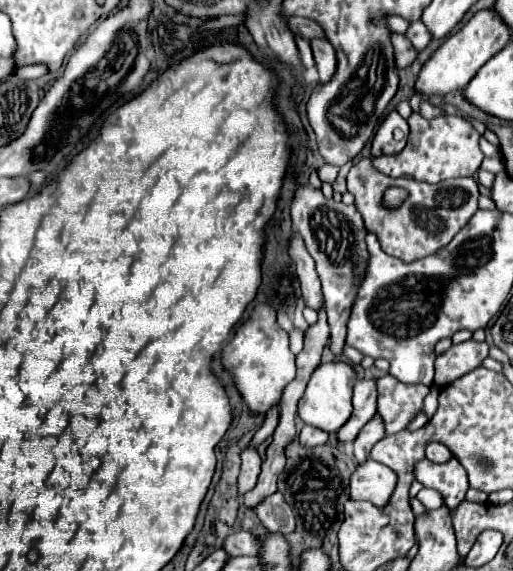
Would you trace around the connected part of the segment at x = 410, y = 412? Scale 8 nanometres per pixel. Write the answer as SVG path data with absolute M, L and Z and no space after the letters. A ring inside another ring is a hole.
M391 375L379 377L377 389L377 411L383 415L387 435L405 429L409 421L413 421L413 415L421 411L423 399L431 391L431 388L425 385L401 385L401 381Z

